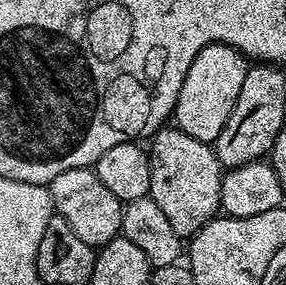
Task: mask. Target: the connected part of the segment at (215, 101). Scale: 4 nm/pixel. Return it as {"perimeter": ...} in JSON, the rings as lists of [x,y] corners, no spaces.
{"perimeter":[[[210,45],[202,49],[197,59],[189,63],[189,71],[185,71],[185,83],[181,83],[179,88],[173,114],[173,121],[178,129],[185,131],[185,135],[193,135],[193,139],[198,141],[214,143],[217,135],[225,131],[225,123],[229,123],[233,107],[237,107],[248,68],[248,58],[233,47]]]}

